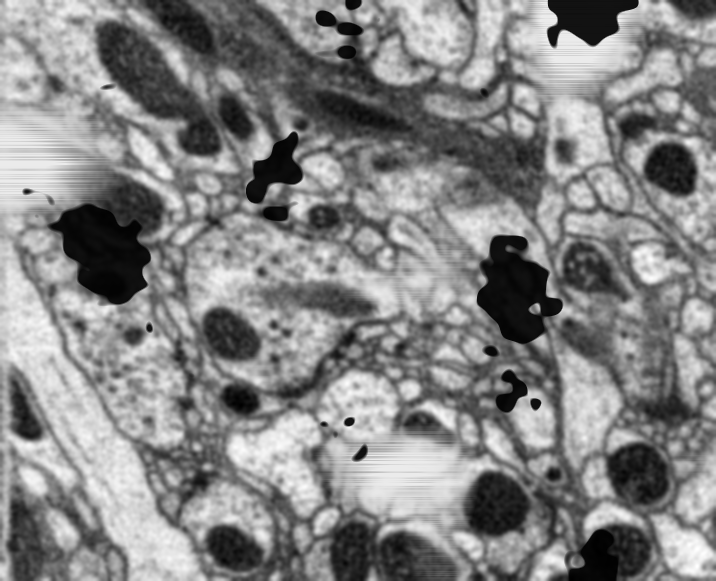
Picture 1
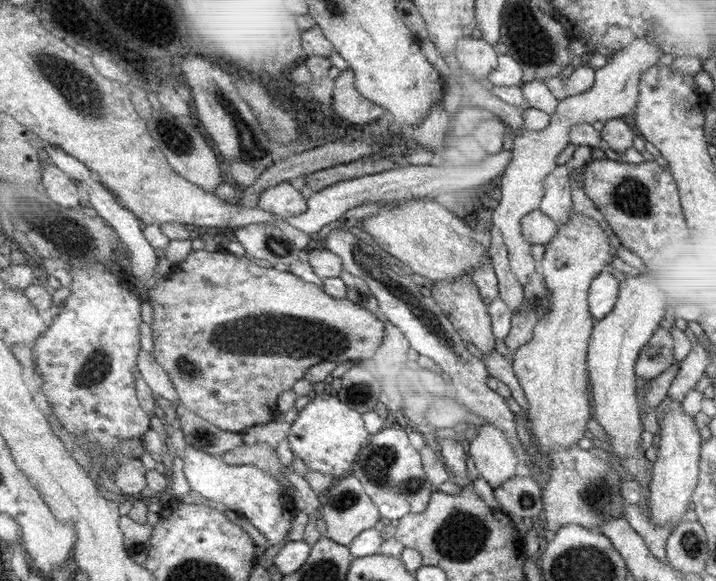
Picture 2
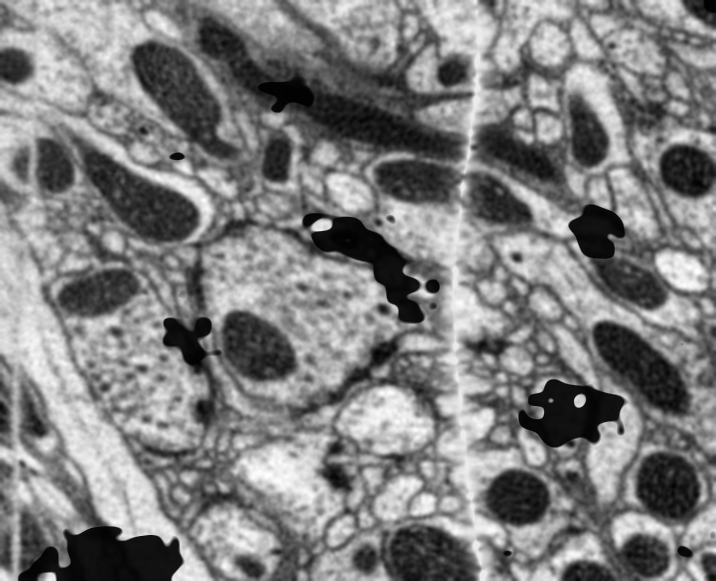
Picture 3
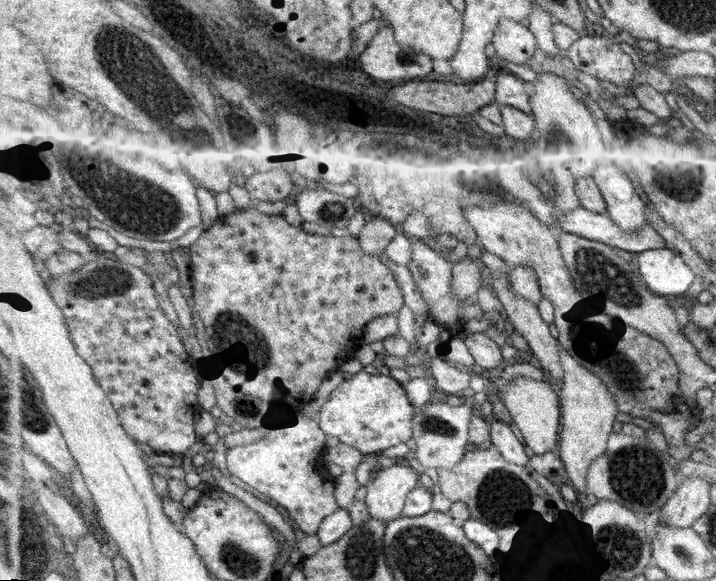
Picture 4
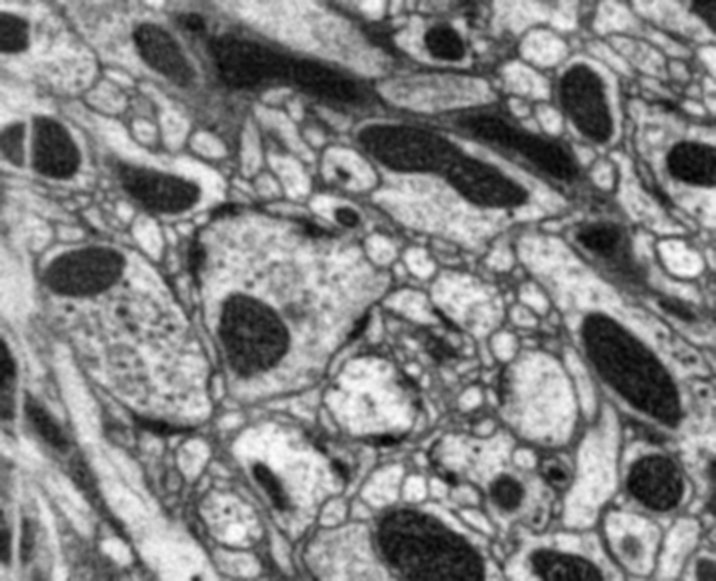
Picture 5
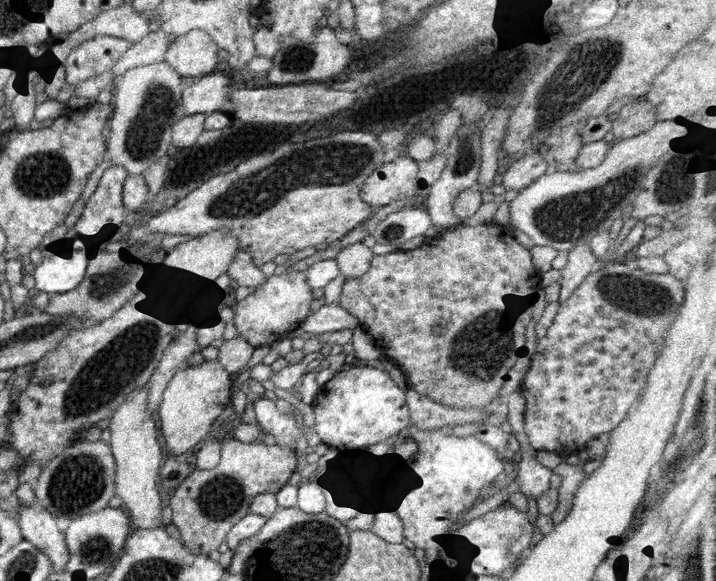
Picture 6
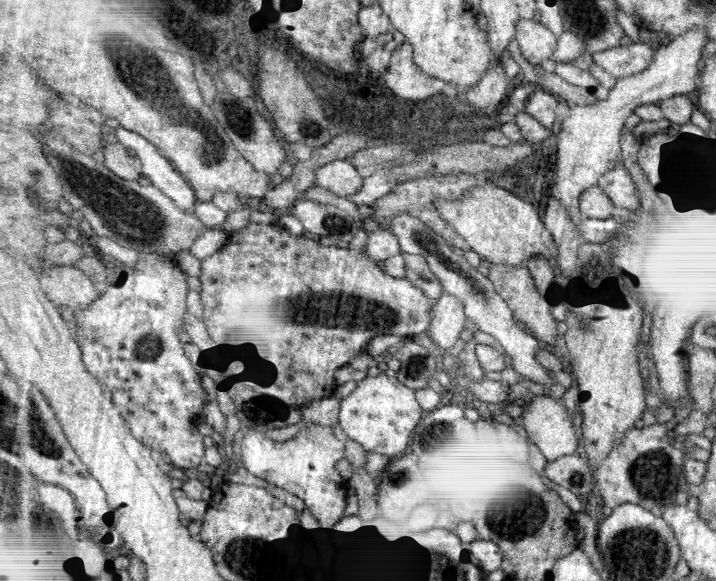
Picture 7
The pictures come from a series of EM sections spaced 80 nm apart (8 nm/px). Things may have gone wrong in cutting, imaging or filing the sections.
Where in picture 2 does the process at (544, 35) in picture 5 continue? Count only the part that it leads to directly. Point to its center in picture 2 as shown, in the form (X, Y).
(478, 58)

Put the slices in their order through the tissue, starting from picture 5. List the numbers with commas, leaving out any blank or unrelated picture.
5, 6, 3, 4, 1, 7, 2

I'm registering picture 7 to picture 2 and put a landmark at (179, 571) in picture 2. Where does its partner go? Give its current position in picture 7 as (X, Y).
(233, 545)

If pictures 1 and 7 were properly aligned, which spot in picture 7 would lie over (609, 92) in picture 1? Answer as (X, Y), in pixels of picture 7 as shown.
(621, 98)

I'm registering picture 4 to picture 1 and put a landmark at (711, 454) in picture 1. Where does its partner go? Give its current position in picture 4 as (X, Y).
(707, 453)

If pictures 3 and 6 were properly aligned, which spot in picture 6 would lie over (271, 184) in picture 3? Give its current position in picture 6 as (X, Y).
(467, 175)

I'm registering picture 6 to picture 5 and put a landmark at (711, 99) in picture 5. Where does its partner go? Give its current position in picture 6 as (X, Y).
(24, 103)

